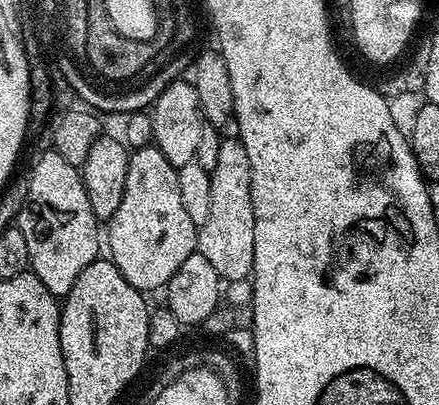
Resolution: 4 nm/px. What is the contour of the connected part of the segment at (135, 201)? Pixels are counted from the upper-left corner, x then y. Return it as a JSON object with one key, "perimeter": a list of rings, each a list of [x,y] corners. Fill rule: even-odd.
{"perimeter":[[[156,146],[134,149],[129,155],[129,174],[125,174],[125,195],[121,198],[121,206],[117,206],[117,214],[105,224],[105,244],[111,247],[111,263],[144,294],[150,294],[155,288],[166,288],[169,278],[177,274],[177,266],[181,266],[181,262],[185,262],[185,258],[197,248],[197,224],[191,221],[191,212],[183,201],[183,184],[179,176],[180,169],[171,165]]]}

